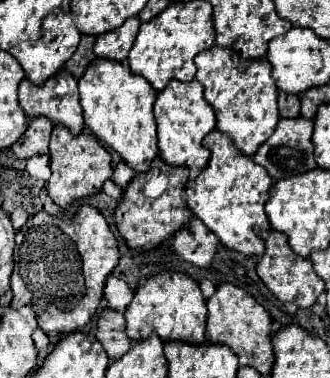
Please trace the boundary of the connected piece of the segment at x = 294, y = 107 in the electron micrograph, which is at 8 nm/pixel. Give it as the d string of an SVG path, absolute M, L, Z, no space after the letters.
M278 93L278 107L282 117L298 117L300 115L300 97L298 95L286 95Z

